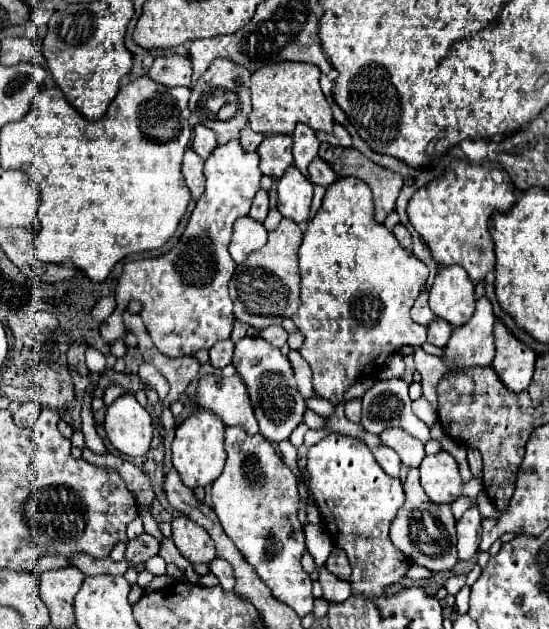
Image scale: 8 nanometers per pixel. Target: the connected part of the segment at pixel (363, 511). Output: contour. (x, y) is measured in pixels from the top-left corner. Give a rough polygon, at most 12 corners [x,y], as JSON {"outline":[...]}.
{"outline":[[365,443],[307,453],[323,527],[351,593],[385,595],[411,563],[391,543],[403,485]]}

